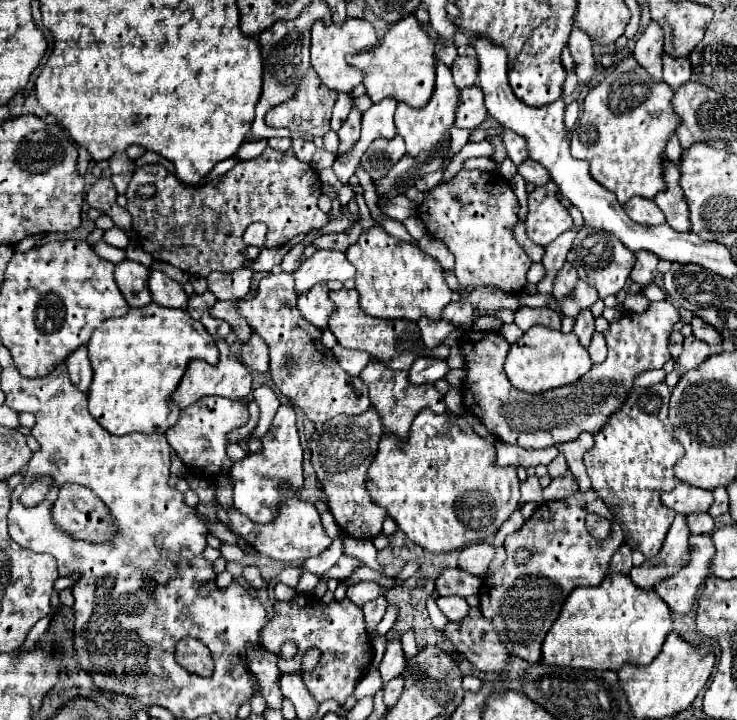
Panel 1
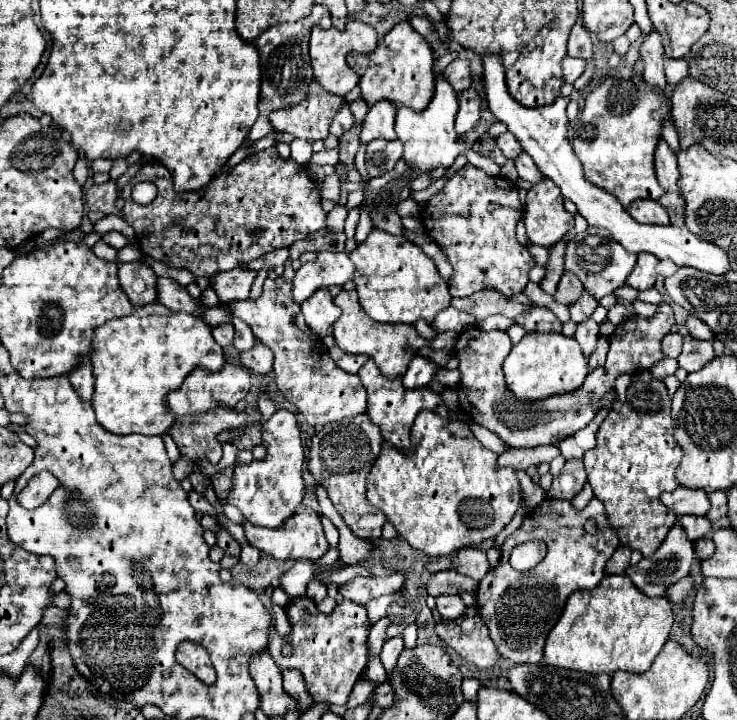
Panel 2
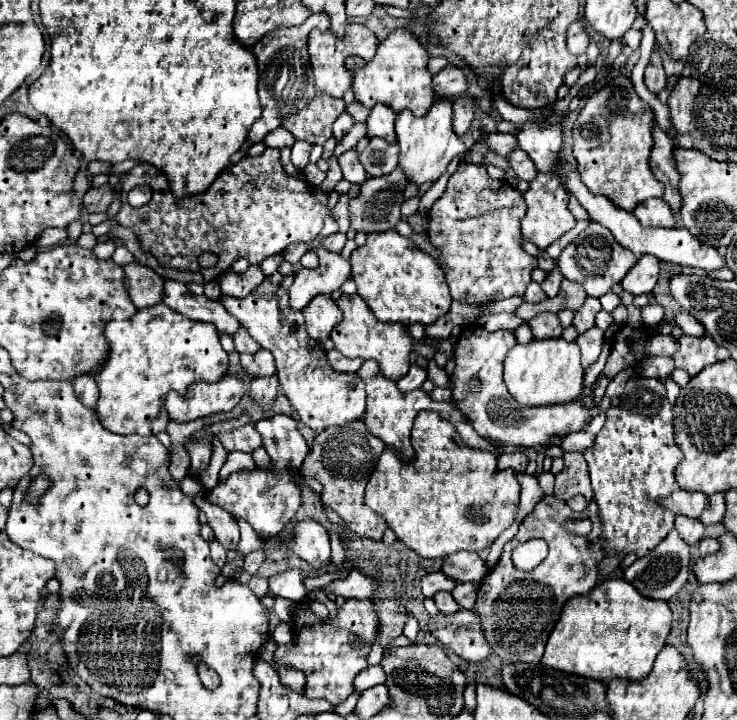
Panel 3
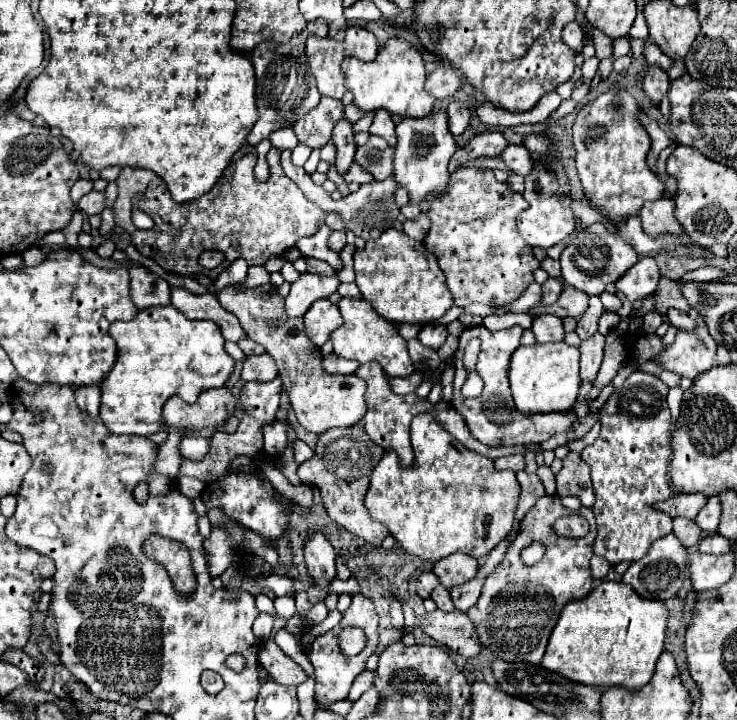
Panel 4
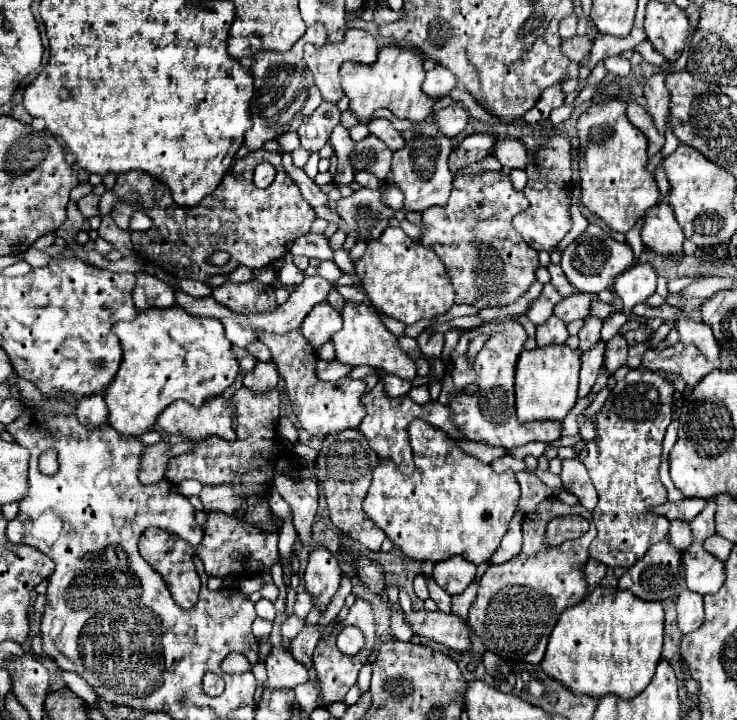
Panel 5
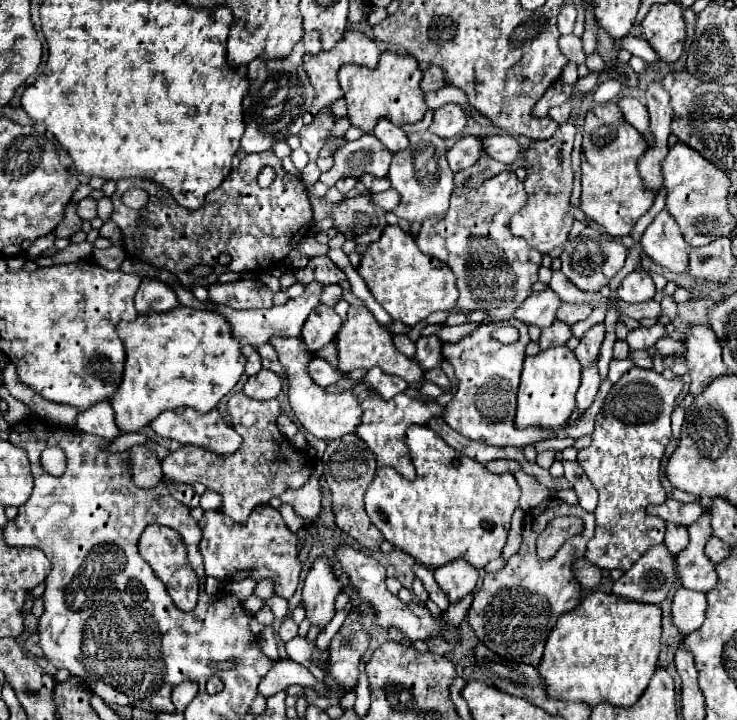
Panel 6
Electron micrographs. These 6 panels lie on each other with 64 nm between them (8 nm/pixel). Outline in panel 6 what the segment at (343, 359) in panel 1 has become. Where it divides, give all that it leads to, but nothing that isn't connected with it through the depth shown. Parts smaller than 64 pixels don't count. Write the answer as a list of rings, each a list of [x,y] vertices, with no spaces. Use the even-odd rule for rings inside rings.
[[[314,358],[310,364],[308,364],[308,372],[312,376],[312,380],[320,386],[332,386],[336,382],[340,382],[344,378],[344,372],[340,372],[338,368],[330,366],[328,362],[324,362],[322,358]]]

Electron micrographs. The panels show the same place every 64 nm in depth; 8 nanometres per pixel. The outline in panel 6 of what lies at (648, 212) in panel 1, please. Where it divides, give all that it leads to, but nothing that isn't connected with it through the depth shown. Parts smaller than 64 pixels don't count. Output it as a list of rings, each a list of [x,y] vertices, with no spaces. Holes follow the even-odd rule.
[[[662,210],[646,228],[642,236],[642,248],[644,254],[652,258],[652,262],[672,272],[682,272],[688,268],[686,242],[668,210]]]

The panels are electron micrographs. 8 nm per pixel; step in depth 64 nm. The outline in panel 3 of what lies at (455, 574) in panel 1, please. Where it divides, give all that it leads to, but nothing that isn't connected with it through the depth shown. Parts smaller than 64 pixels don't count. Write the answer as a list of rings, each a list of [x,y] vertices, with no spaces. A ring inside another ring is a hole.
[[[434,572],[434,574],[428,574],[422,578],[422,594],[424,596],[434,596],[436,592],[452,592],[454,588],[458,586],[456,580],[448,580],[448,576],[444,572]]]

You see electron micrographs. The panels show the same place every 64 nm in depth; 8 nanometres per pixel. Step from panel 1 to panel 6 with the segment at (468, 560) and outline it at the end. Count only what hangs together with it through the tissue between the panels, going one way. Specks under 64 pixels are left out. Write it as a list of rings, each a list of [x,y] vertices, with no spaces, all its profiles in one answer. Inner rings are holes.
[[[460,558],[460,560],[452,560],[452,562],[436,568],[434,578],[450,602],[454,604],[476,590],[478,570]]]

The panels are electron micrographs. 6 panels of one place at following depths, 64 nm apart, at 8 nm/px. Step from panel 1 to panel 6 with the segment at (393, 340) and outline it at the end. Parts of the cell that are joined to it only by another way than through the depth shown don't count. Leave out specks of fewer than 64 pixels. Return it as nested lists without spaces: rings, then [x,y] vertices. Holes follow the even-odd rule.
[[[350,306],[348,318],[346,318],[346,322],[342,324],[342,328],[336,336],[336,348],[338,348],[338,368],[346,374],[356,370],[356,368],[370,370],[374,366],[380,366],[386,374],[400,376],[408,384],[424,378],[422,368],[414,360],[406,358],[400,350],[396,350],[396,346],[392,342],[392,334],[376,322],[376,318],[372,316],[372,312],[366,306],[362,306],[362,308]]]

